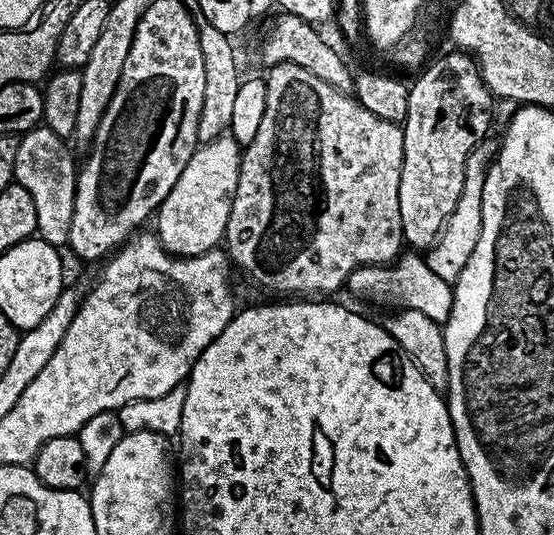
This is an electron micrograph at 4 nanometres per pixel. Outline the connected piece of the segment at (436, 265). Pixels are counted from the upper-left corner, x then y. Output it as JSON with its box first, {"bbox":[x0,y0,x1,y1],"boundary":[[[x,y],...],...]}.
{"bbox":[424,140,499,283],"boundary":[[[483,140],[478,143],[466,161],[466,175],[464,176],[464,188],[452,216],[446,222],[438,236],[438,241],[425,251],[424,257],[428,268],[440,276],[440,280],[448,283],[455,283],[464,272],[464,264],[472,256],[472,248],[476,248],[476,240],[480,240],[480,228],[482,227],[482,193],[484,192],[484,180],[486,171],[489,170],[491,162],[494,161],[499,148],[497,141]]]}

